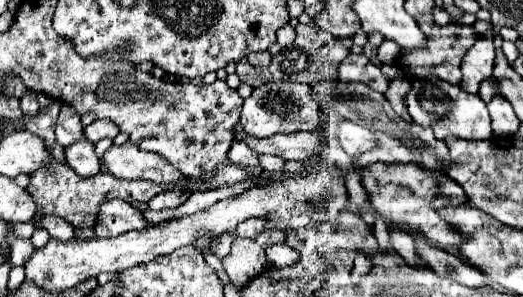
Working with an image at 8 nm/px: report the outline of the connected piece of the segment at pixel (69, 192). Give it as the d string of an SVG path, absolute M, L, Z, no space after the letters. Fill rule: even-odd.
M50 154L50 164L46 168L40 168L36 174L32 174L28 192L36 202L36 210L40 214L54 214L70 222L72 226L92 226L96 220L98 206L102 202L115 198L122 198L128 204L134 202L148 202L152 196L160 194L160 184L152 180L124 180L124 178L114 178L110 174L96 174L90 178L78 176L66 162L58 162Z

